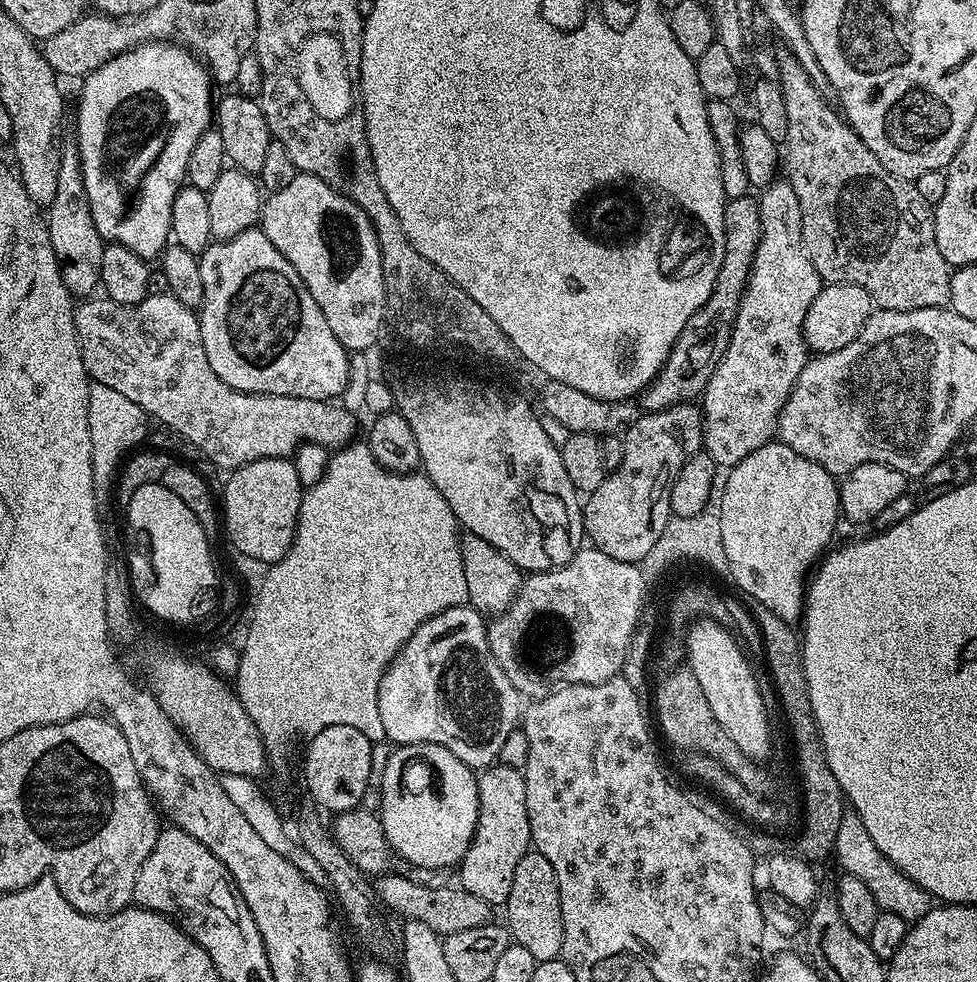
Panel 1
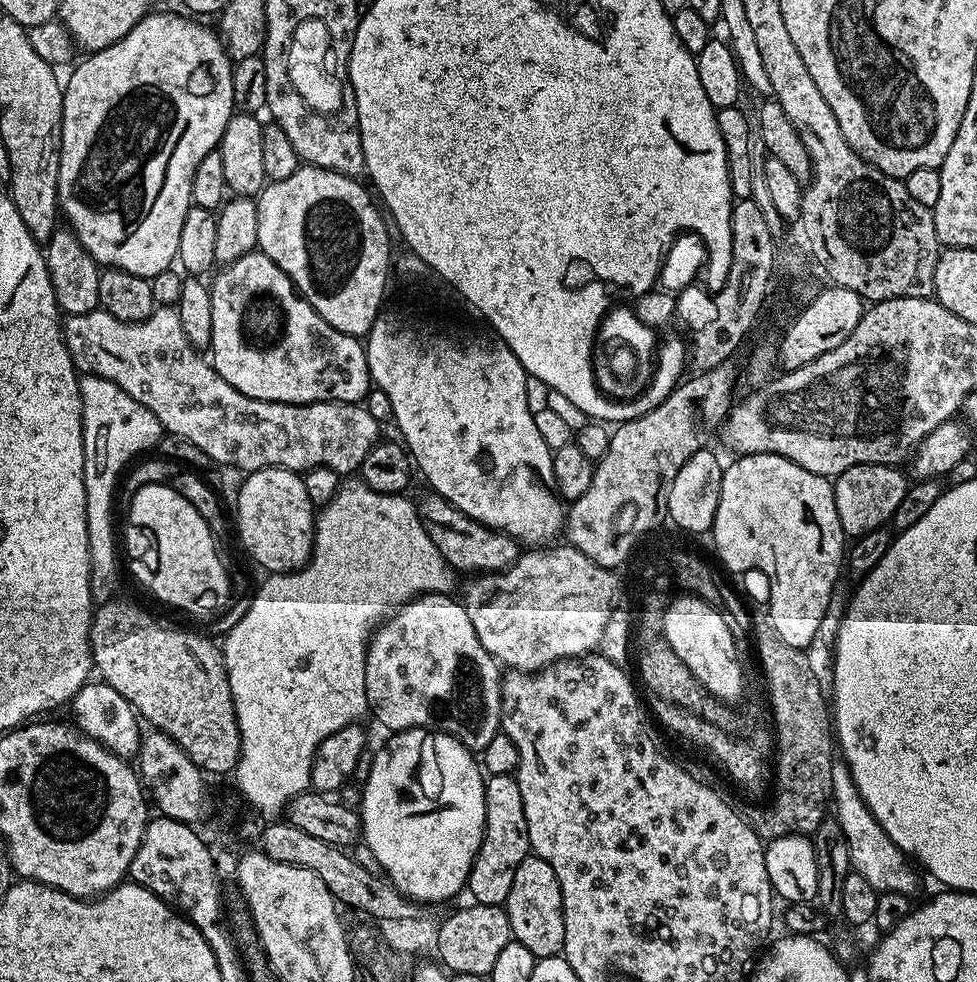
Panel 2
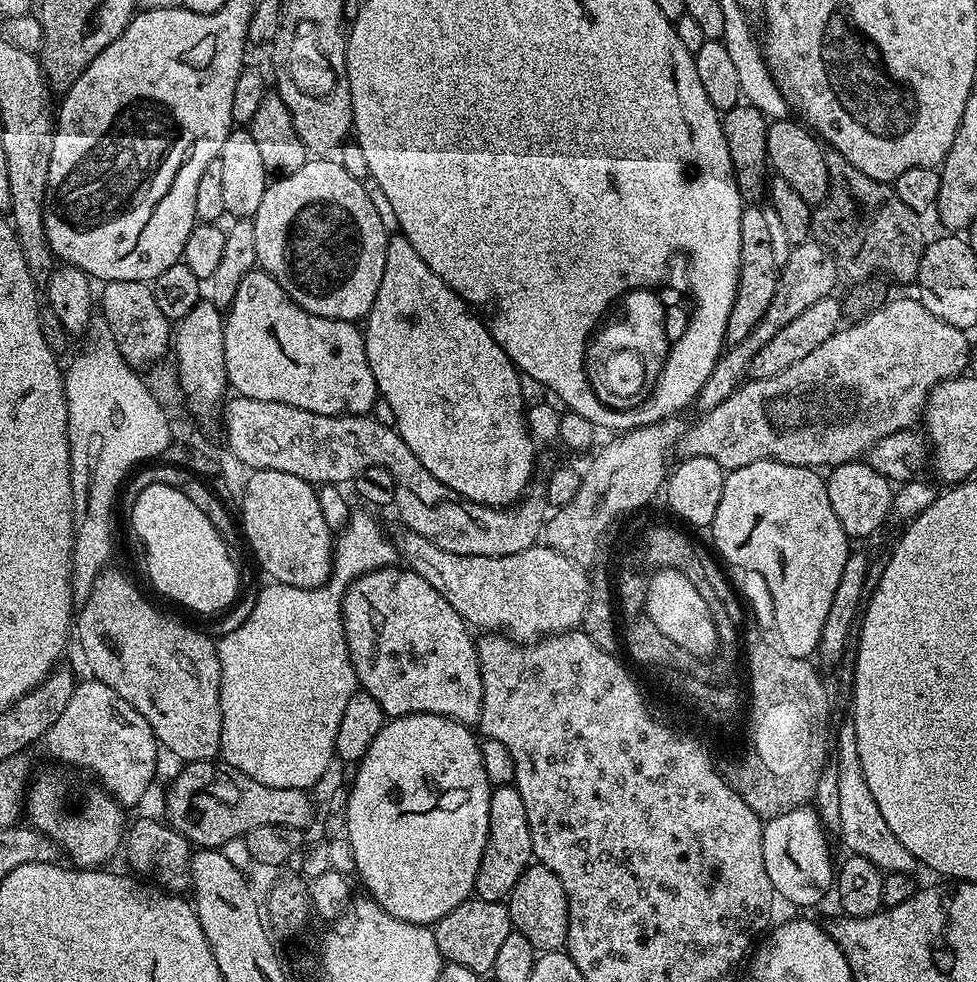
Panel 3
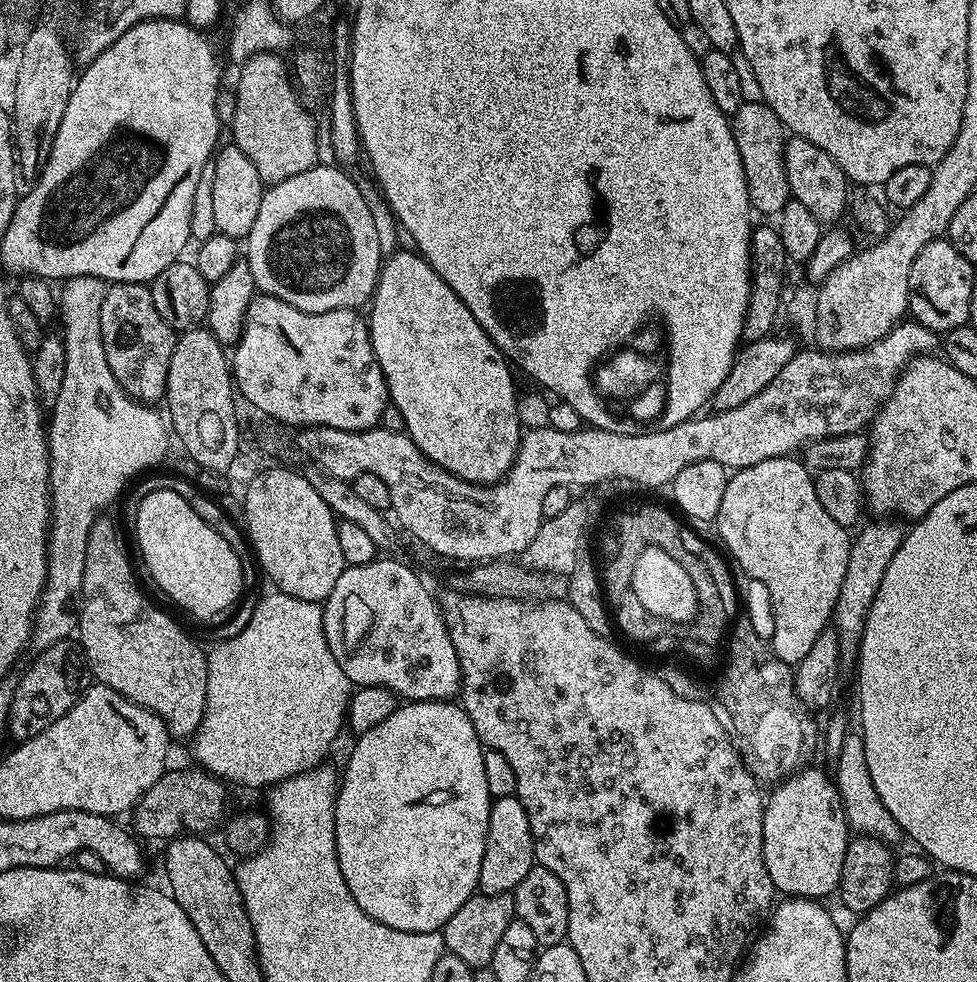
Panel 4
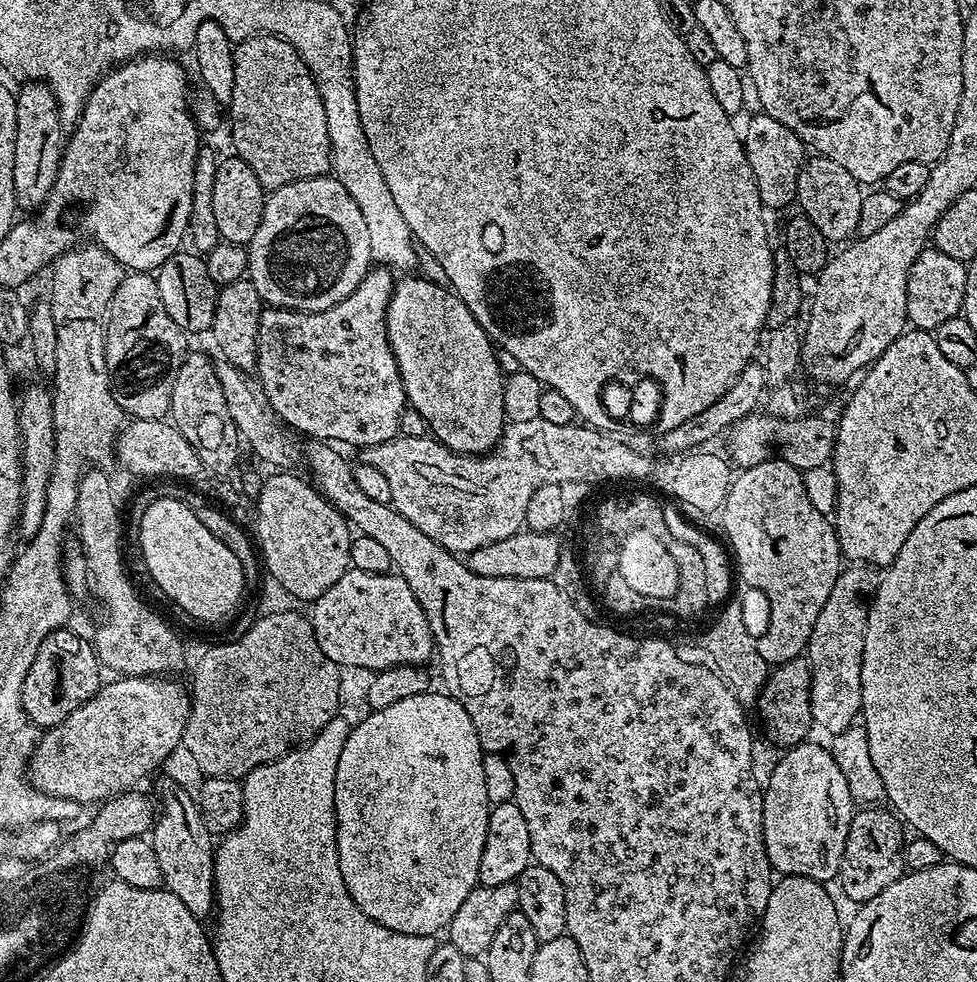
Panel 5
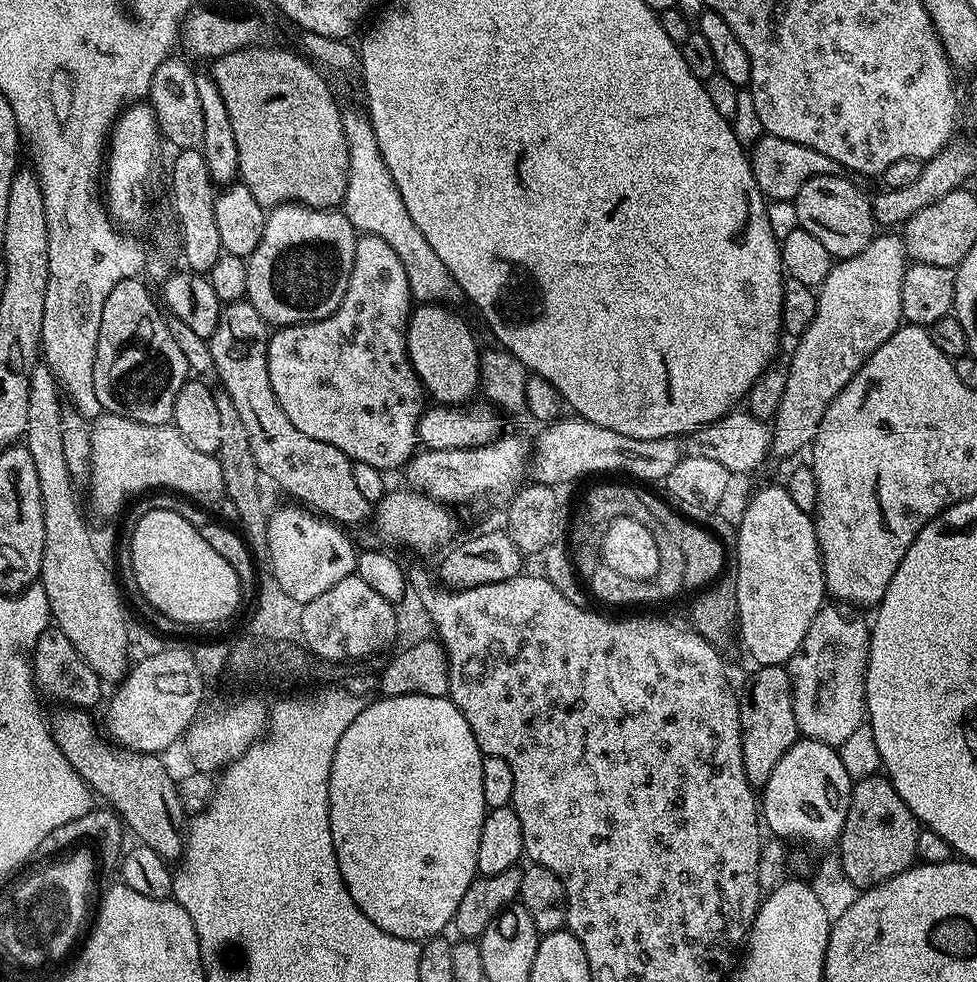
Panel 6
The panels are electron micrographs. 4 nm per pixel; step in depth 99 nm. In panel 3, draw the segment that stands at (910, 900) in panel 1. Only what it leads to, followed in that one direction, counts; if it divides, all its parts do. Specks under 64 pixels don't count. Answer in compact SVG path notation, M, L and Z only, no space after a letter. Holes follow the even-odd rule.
M844 722L834 732L834 751L838 758L838 799L842 802L842 826L839 839L844 839L847 851L854 856L861 856L881 872L915 873L918 861L898 838L894 838L894 830L886 826L886 818L882 818L882 810L878 810L878 802L874 802L874 794L870 794L870 786L866 782L866 774L862 774L862 758L858 758L858 738L854 726ZM836 742L836 745L835 745Z

